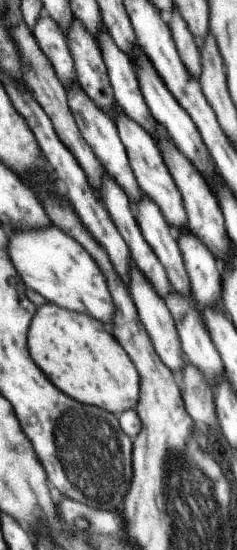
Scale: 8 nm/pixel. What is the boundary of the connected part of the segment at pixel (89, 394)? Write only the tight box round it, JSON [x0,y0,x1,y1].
[27,302,137,416]

